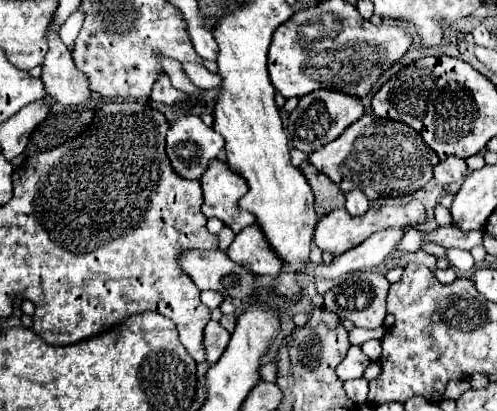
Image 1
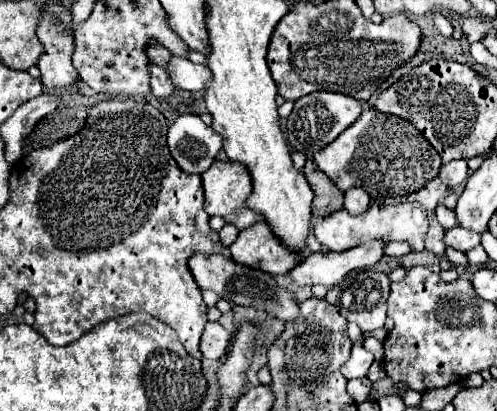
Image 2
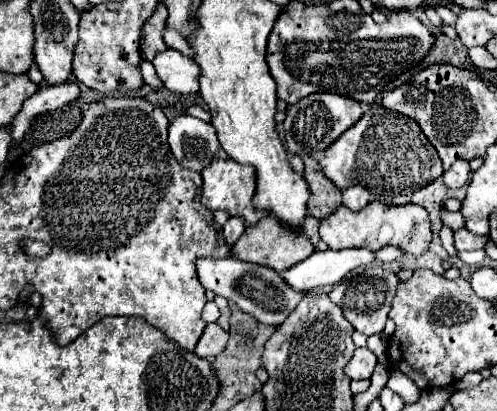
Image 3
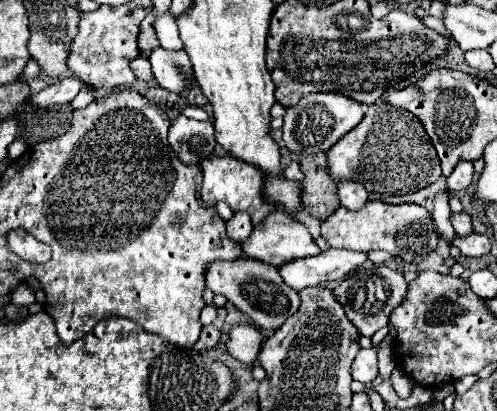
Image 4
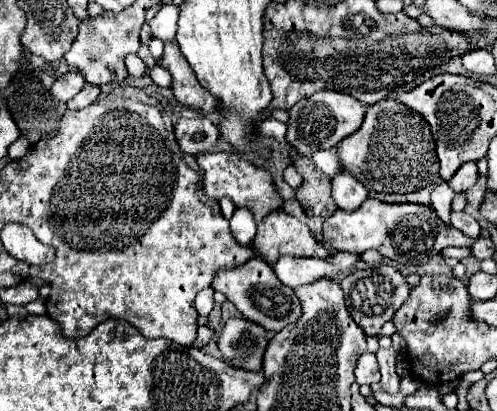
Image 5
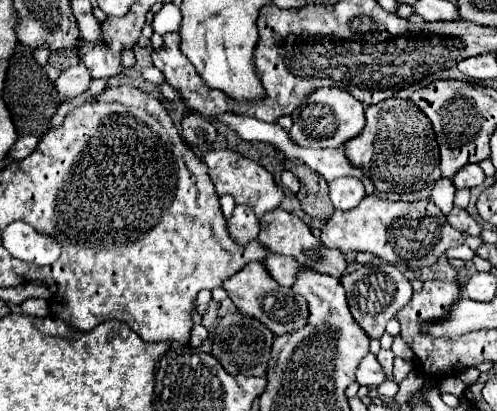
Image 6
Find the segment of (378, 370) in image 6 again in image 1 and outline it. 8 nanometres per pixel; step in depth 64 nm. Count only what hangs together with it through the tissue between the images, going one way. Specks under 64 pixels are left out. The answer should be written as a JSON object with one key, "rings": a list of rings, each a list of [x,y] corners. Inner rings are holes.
{"rings":[[[350,346],[346,358],[342,360],[342,364],[336,368],[338,378],[342,380],[352,380],[352,378],[360,378],[366,370],[366,366],[370,364],[370,358],[362,352],[360,346]]]}

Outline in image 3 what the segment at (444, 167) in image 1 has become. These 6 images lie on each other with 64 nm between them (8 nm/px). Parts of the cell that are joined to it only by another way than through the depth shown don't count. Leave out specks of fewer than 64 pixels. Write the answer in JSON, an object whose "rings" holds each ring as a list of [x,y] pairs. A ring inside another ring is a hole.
{"rings":[[[458,160],[456,164],[452,164],[452,168],[442,174],[442,178],[444,178],[448,188],[466,186],[468,178],[470,178],[470,164],[468,164],[468,160]]]}

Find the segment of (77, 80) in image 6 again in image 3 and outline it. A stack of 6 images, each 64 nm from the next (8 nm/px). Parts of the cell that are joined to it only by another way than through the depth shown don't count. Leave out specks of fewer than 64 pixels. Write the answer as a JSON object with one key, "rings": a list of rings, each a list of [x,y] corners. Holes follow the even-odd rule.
{"rings":[[[68,80],[64,84],[56,84],[56,86],[42,86],[36,92],[36,96],[30,96],[24,102],[24,108],[20,110],[20,116],[16,116],[16,120],[12,120],[10,132],[12,132],[14,142],[22,140],[24,132],[30,128],[30,122],[36,114],[56,110],[64,104],[70,104],[78,96],[80,96],[80,86],[74,80]]]}

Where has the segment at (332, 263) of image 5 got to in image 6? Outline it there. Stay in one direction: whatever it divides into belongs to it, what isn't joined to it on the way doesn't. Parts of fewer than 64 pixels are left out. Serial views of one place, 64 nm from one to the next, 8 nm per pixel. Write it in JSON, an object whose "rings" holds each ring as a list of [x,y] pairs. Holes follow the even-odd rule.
{"rings":[[[270,254],[262,264],[264,264],[266,272],[268,272],[278,284],[282,284],[282,286],[294,284],[294,278],[296,278],[298,268],[302,270],[302,266],[300,266],[296,260],[292,260],[290,256],[280,256],[280,254]]]}

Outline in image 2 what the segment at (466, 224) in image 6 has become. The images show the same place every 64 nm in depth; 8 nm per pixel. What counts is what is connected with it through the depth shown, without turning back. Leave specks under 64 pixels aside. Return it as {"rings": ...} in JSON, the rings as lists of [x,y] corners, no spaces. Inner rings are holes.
{"rings":[[[438,206],[436,208],[436,218],[442,224],[442,228],[446,228],[446,230],[450,230],[450,228],[454,228],[454,226],[460,224],[458,218],[456,218],[456,214],[452,210],[448,210],[446,206]]]}

